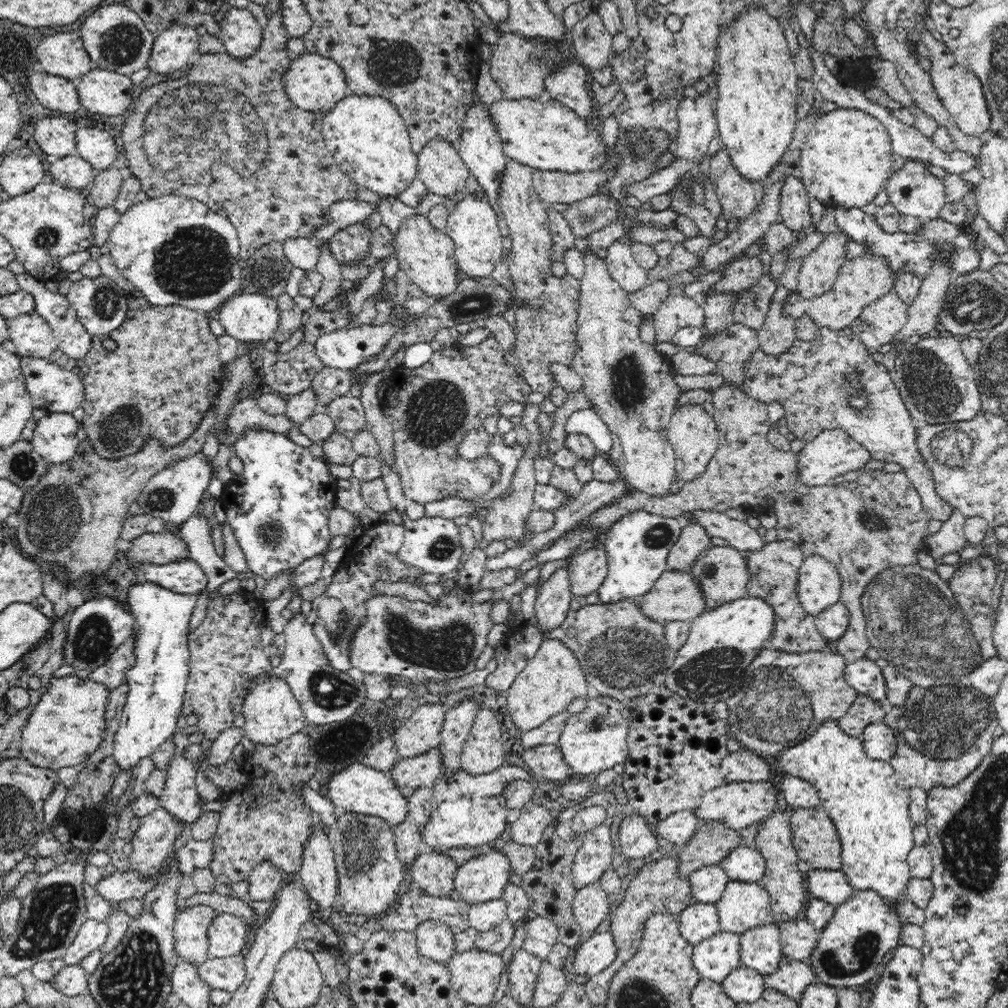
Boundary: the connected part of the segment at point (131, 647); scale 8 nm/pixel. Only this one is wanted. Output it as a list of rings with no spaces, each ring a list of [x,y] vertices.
[[[133,632],[132,636],[128,638],[115,652],[106,660],[105,664],[92,670],[89,677],[100,683],[108,685],[108,688],[116,689],[118,685],[121,685],[126,680],[126,674],[134,668],[137,664],[137,632]]]

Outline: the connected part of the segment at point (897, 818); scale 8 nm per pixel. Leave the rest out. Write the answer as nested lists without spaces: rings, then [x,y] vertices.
[[[826,719],[809,737],[782,749],[775,758],[780,774],[802,778],[816,787],[822,808],[834,821],[842,841],[841,870],[848,875],[855,890],[874,889],[888,901],[902,900],[911,879],[907,858],[915,846],[914,824],[910,818],[910,795],[899,786],[890,762],[870,758],[864,751],[861,737],[845,733],[838,725],[838,719]]]

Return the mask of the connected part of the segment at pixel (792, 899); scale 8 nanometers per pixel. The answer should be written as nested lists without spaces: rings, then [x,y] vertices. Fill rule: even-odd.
[[[780,809],[770,814],[758,827],[755,842],[766,865],[766,872],[760,883],[769,892],[772,915],[776,923],[796,920],[803,916],[810,894],[806,887],[806,873],[798,867],[798,850],[793,845],[792,827]]]

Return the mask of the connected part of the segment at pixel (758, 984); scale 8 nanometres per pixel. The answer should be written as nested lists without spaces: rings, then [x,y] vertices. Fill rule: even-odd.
[[[744,966],[730,972],[721,985],[728,996],[737,1003],[756,1002],[767,989],[765,975]]]

